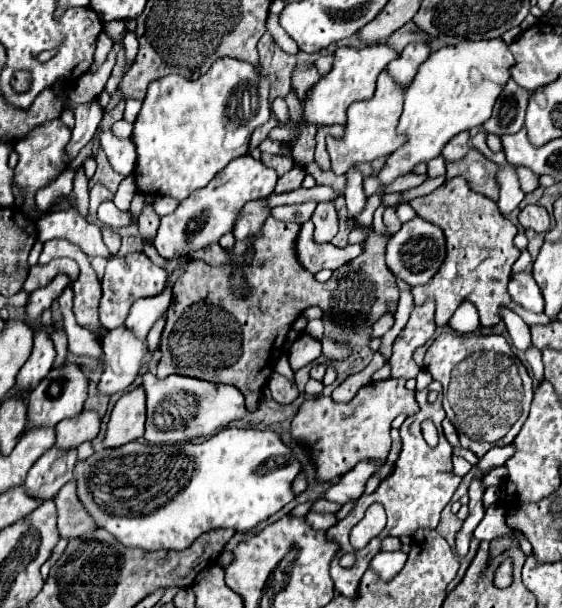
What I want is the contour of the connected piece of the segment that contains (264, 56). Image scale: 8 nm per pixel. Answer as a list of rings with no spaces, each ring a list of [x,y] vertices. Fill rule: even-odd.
[[[265,33],[259,39],[259,59],[265,77],[269,79],[269,99],[273,101],[275,97],[285,97],[291,89],[291,75],[297,67],[297,57],[283,53],[271,39],[269,33]]]

